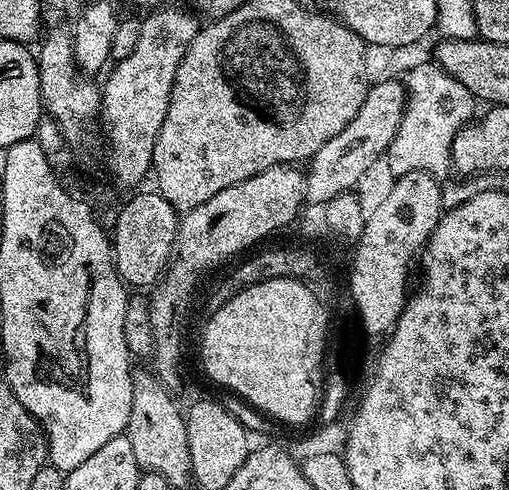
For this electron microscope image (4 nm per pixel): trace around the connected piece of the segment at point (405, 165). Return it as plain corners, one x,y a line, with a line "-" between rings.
421,60
414,63
409,69
411,70
406,76
403,76
403,83
409,95
406,99
404,118
401,120
400,130
394,140
394,149
399,150
399,158
388,157
386,162
388,161
391,176
395,178
413,172
427,172
435,178
441,178
441,175
445,172
448,173
452,167
454,139
457,137
458,131
472,121
477,102
470,91
461,82
451,78
436,64
436,61
429,60
429,62
426,62
426,60

